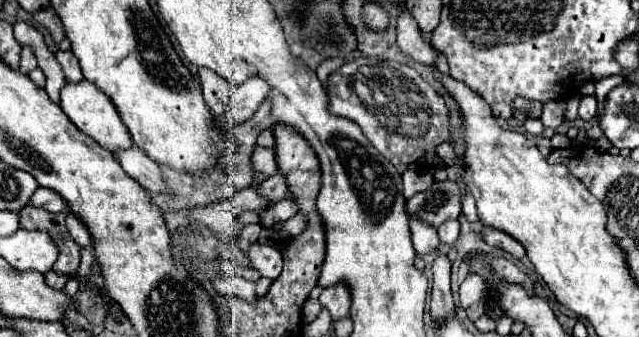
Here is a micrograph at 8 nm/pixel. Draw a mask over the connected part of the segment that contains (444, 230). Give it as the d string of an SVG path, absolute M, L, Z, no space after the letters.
M447 220L443 226L437 228L437 232L439 232L439 238L441 238L443 244L453 246L457 236L459 236L459 222L457 220Z

